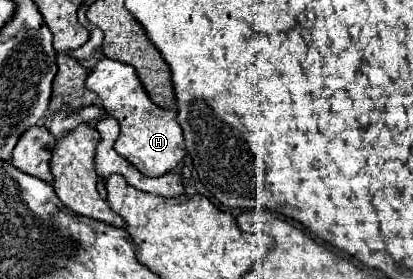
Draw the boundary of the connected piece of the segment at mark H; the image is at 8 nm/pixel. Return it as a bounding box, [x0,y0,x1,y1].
[85,58,187,176]

